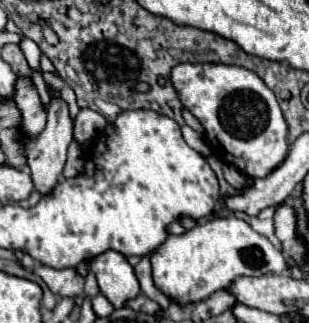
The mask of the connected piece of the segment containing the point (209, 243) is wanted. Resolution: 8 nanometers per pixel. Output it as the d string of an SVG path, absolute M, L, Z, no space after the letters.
M235 216L209 220L203 226L187 230L183 236L171 234L161 248L153 252L151 264L155 286L165 296L183 304L205 300L239 276L283 274L289 270L281 248L269 242L267 236L255 232L245 220Z

